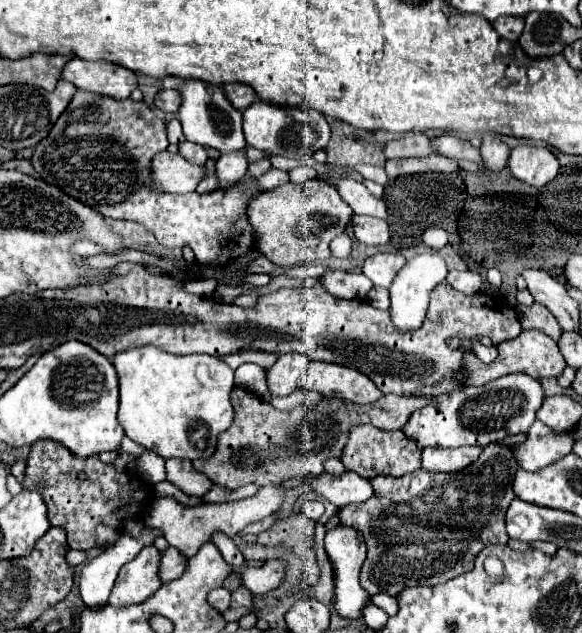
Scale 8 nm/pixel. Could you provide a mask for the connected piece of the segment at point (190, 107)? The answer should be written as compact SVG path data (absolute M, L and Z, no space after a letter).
M185 79L181 97L183 97L183 103L177 117L183 125L183 133L187 141L203 147L213 147L219 153L243 151L247 147L243 129L241 129L241 113L235 107L231 107L231 103L227 101L219 85L209 85L199 79Z

